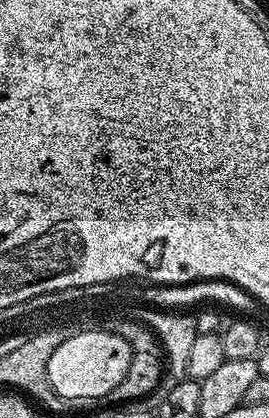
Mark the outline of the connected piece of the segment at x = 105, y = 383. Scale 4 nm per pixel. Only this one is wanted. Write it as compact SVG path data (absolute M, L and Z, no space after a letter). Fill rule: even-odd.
M83 327L79 334L61 343L49 359L49 383L57 395L74 401L88 401L108 395L124 379L132 357L129 343L121 335Z

